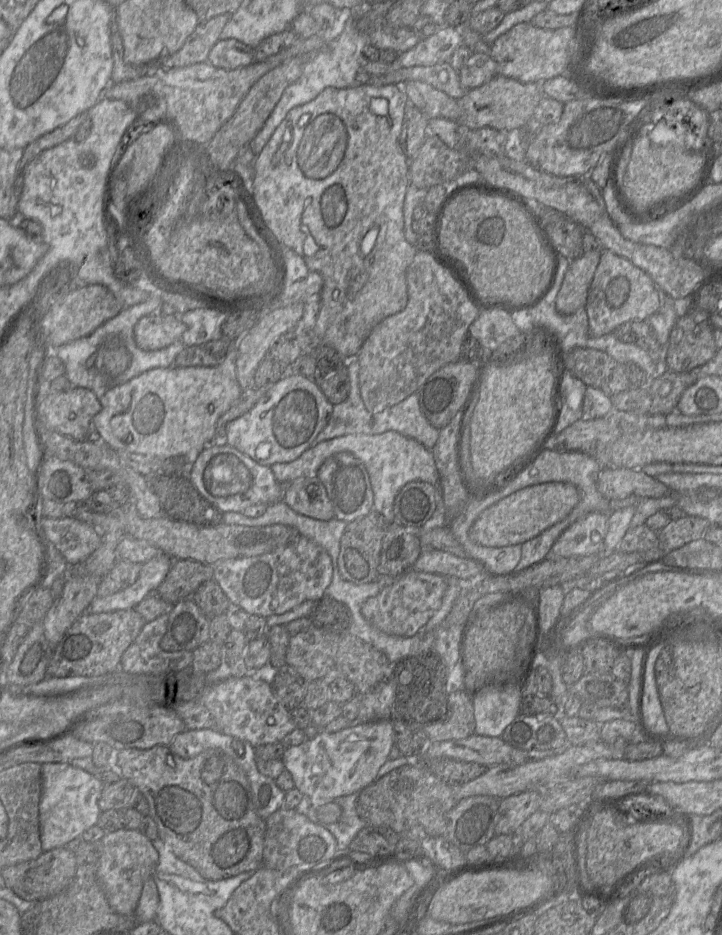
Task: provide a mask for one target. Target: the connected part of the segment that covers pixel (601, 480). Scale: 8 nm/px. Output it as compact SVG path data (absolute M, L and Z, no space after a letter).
M603 467L597 475L596 487L600 494L610 501L625 499L631 495L644 498L661 498L671 493L670 489L642 469Z

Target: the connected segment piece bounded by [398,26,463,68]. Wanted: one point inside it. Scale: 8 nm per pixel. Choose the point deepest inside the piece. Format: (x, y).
(437, 48)

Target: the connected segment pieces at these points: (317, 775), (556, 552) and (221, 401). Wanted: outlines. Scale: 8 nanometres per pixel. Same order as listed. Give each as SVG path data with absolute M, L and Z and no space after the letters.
M380 719L306 739L297 746L286 748L281 760L291 774L295 788L303 795L337 798L360 792L372 784L379 769L389 759L393 745L393 723L390 719Z
M591 512L576 520L556 540L546 558L579 557L602 553L608 514Z
M238 341L230 342L226 356L215 367L155 368L110 387L99 398L102 409L92 420L101 441L114 450L160 459L188 459L190 465L194 455L215 441L218 419L243 392L236 375Z

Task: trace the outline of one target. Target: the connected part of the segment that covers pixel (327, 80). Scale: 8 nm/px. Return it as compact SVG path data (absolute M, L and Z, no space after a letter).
M356 14L348 19L342 33L333 41L325 43L323 49L308 56L301 76L282 93L282 96L263 127L250 142L250 148L258 156L267 144L275 129L286 117L287 113L298 106L304 105L315 99L324 89L334 87L348 88L356 84L356 75L362 69L362 49L368 43L367 37L356 26Z

